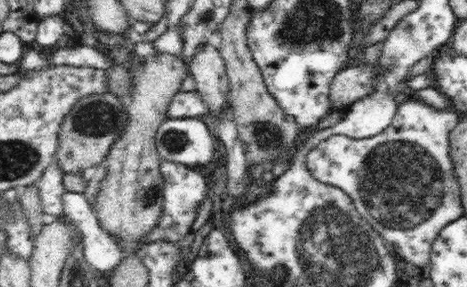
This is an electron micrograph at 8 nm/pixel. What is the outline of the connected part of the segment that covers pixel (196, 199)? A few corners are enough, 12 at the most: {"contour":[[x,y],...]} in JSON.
{"contour":[[165,160],[163,217],[145,246],[192,235],[209,187],[200,171]]}

